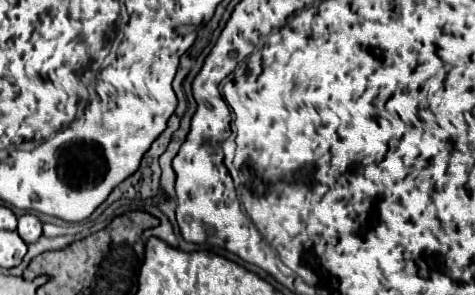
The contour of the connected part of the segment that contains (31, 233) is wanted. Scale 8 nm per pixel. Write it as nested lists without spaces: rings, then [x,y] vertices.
[[[24,214],[24,216],[18,218],[16,232],[20,234],[20,238],[26,244],[32,244],[32,242],[36,242],[42,236],[42,224],[40,224],[40,220],[34,214]]]

